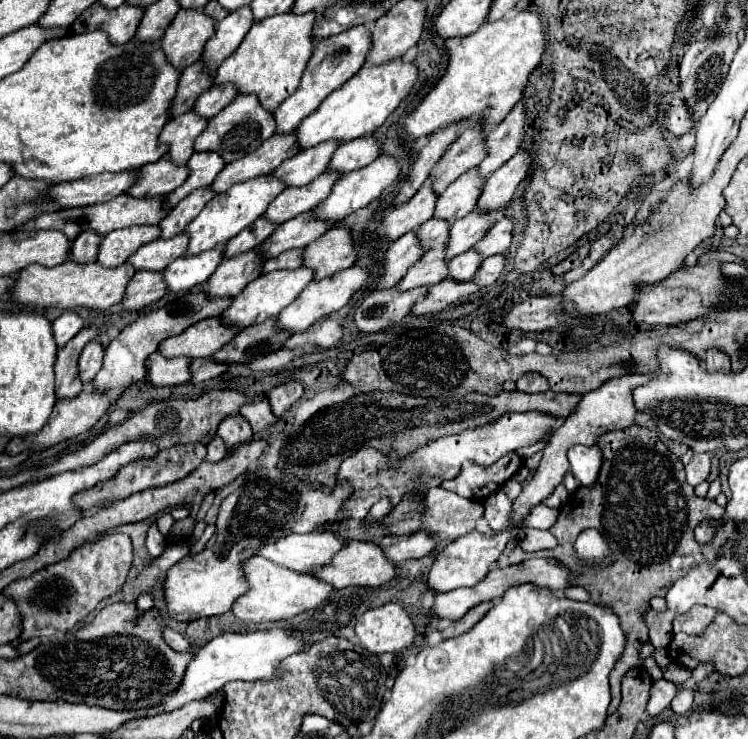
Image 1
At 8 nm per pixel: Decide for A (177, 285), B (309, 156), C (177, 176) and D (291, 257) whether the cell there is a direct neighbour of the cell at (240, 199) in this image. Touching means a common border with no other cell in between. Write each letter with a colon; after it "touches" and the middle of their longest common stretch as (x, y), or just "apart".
A: touches (203, 252)
B: touches (277, 180)
C: apart
D: apart

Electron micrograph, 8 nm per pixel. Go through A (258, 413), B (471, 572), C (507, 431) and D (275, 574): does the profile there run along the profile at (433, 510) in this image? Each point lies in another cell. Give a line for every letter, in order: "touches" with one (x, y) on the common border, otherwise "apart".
A: apart
B: touches (458, 536)
C: touches (431, 488)
D: apart

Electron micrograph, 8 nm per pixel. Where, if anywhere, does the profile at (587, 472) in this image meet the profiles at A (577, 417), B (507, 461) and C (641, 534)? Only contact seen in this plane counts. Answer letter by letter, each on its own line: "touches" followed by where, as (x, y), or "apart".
A: touches (572, 446)
B: apart
C: touches (599, 469)

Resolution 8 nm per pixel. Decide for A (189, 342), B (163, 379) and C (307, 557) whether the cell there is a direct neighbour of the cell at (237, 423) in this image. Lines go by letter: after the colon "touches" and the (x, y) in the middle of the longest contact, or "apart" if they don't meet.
A: apart
B: apart
C: apart

